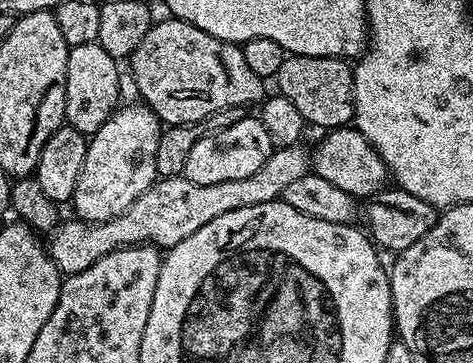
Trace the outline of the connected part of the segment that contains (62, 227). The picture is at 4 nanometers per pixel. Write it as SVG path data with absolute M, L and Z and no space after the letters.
M305 145L277 147L260 164L260 169L244 180L223 180L221 184L192 184L184 176L158 178L153 186L146 189L120 216L107 222L59 221L48 234L50 259L55 262L63 275L84 272L100 256L114 252L125 246L149 244L159 248L169 248L188 240L192 232L200 232L204 224L224 216L224 212L236 212L236 208L252 208L252 204L264 204L281 199L284 188L293 184L311 169L312 158Z

